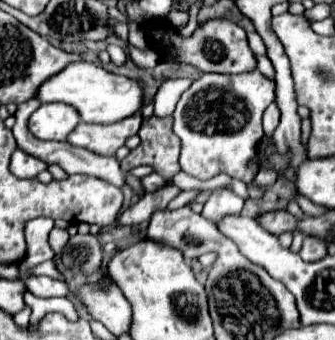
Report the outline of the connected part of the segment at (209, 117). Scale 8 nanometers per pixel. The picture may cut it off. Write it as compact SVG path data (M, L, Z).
M250 70L246 74L202 74L196 78L182 94L172 114L172 130L182 142L180 168L198 180L210 180L224 172L246 182L250 198L264 196L264 192L250 182L258 170L254 158L264 136L262 114L274 98L274 82L260 70Z

